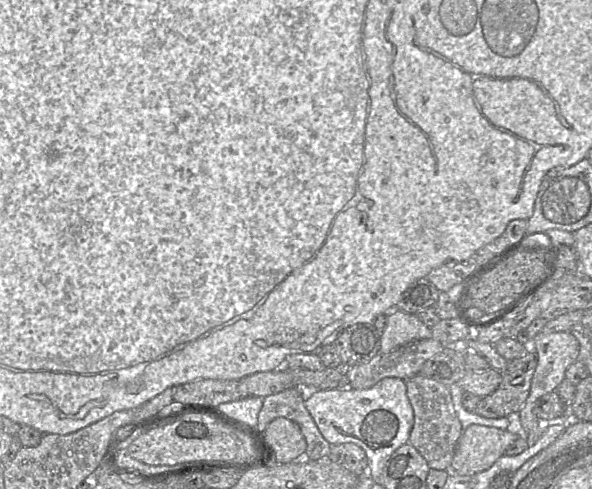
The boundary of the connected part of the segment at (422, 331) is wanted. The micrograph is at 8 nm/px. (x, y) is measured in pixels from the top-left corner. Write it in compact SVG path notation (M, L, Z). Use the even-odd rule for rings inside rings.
M396 306L384 314L388 317L378 354L386 355L405 345L431 338L431 328L423 324L416 315L401 312Z

